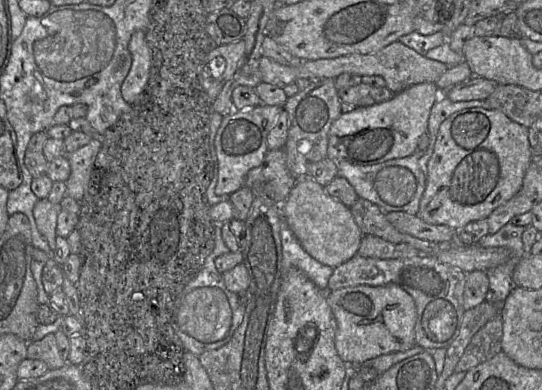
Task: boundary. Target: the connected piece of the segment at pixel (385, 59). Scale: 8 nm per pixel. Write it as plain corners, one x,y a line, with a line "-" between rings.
400,40
392,42
381,50
371,54
350,54
332,59
318,59
302,61
298,66
282,65
268,57
261,57
259,70
262,82
283,87
290,83
307,82
308,80
332,78
342,73
352,73
360,76
381,76
386,87
394,93
401,92
408,87
423,83
435,83
449,67
436,60
420,55
407,47

